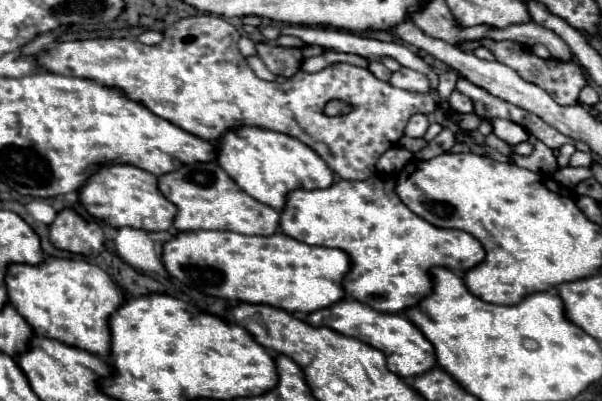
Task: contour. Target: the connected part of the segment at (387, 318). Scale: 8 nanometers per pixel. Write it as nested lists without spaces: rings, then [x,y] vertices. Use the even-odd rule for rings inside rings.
[[[344,297],[326,309],[312,311],[310,315],[306,315],[304,321],[312,327],[328,327],[346,337],[356,337],[356,339],[368,343],[370,347],[382,351],[386,355],[388,369],[402,379],[422,375],[422,373],[430,371],[436,363],[432,345],[424,339],[424,335],[406,317],[396,315],[396,313],[380,313],[376,309],[370,309],[368,305],[362,305],[360,301],[354,301],[352,297]]]

